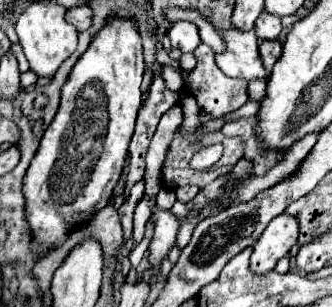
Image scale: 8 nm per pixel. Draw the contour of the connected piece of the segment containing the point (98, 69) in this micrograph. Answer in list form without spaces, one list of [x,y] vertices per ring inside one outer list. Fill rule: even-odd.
[[[109,16],[63,84],[59,112],[25,174],[23,190],[35,252],[43,254],[61,244],[73,226],[109,202],[135,130],[143,70],[143,40],[135,18]]]

